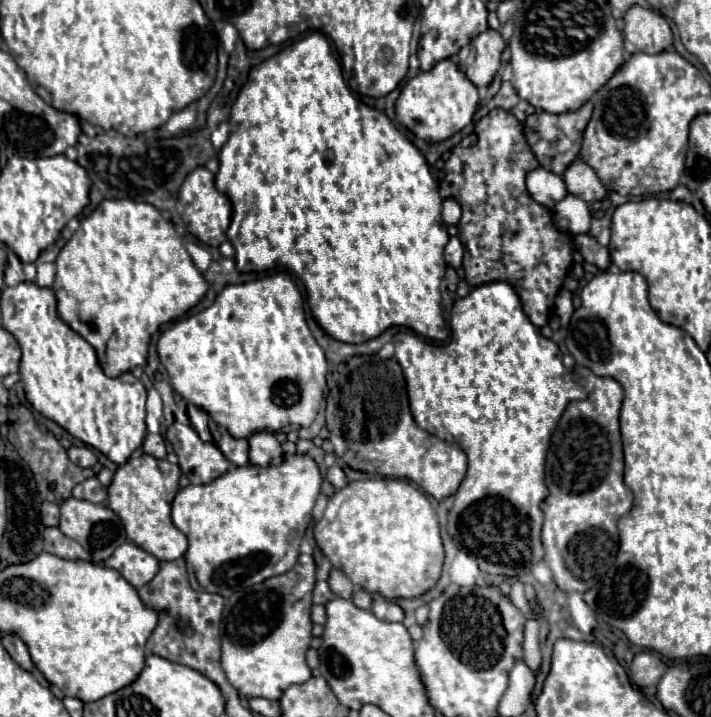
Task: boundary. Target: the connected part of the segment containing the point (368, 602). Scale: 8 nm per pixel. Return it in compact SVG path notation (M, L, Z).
M358 589L358 591L352 595L352 601L354 601L354 605L360 607L360 609L370 609L370 607L372 607L372 595L370 595L368 591L364 591L364 589Z

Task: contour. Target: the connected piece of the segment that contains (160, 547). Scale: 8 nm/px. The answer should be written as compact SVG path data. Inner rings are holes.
M134 455L114 471L112 483L108 485L108 507L124 523L128 539L158 557L160 561L174 561L184 555L188 541L184 533L176 531L170 519L170 503L178 491L180 467L166 459L152 459L150 455Z

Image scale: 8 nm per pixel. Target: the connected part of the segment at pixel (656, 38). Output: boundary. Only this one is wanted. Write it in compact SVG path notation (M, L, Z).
M634 5L626 11L624 21L626 27L623 39L626 37L630 41L624 39L626 58L641 51L660 53L672 45L672 31L668 21L654 9L644 9L640 5Z

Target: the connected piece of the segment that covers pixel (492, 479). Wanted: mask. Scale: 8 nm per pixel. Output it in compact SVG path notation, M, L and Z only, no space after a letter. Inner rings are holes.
M486 283L484 287L474 287L472 293L464 299L456 299L454 307L452 307L452 319L450 319L450 327L452 327L452 341L446 347L438 347L434 343L428 343L424 338L414 335L410 331L400 331L394 335L394 345L396 345L396 359L404 371L406 377L406 389L408 389L408 399L410 399L410 411L414 421L418 423L420 429L428 431L430 435L436 435L456 447L460 447L466 457L468 457L468 473L464 477L464 481L460 483L456 495L454 495L454 505L448 511L448 535L452 539L452 543L460 549L470 553L472 557L476 557L478 565L482 571L490 573L490 575L502 575L502 577L518 577L524 573L530 573L528 569L532 565L536 565L538 561L542 561L544 557L544 547L540 543L540 529L542 529L542 511L540 511L540 501L548 495L548 487L544 483L544 463L546 463L546 451L550 445L550 435L562 415L562 411L566 409L566 405L574 399L584 399L586 391L572 381L570 373L566 371L564 363L562 363L562 355L558 345L552 339L546 339L532 323L530 319L524 315L522 307L520 307L520 299L516 295L516 291L512 291L512 287L508 287L508 283Z

